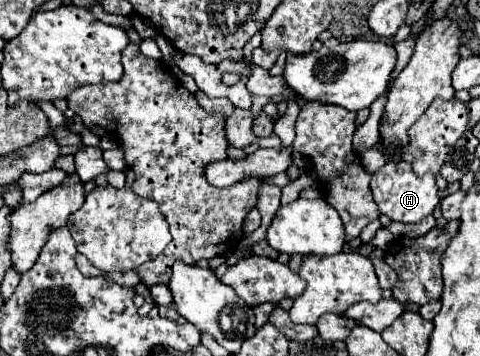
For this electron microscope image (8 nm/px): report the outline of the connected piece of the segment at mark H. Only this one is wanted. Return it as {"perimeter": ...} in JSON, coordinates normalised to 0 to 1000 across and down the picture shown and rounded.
{"perimeter":[[[810,452],[790,480],[781,480],[773,492],[773,542],[790,593],[815,621],[835,626],[869,626],[881,610],[898,604],[902,587],[915,576],[915,531],[906,520],[906,492],[890,486],[885,497],[869,497],[848,452]]]}

